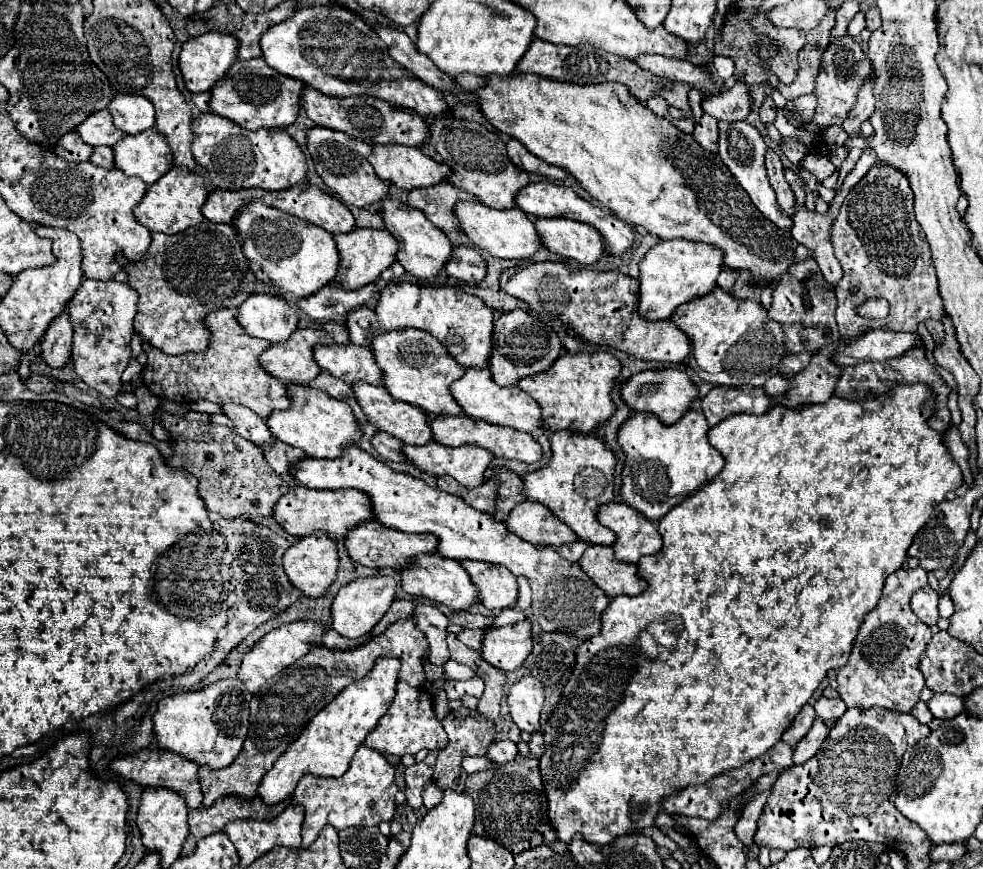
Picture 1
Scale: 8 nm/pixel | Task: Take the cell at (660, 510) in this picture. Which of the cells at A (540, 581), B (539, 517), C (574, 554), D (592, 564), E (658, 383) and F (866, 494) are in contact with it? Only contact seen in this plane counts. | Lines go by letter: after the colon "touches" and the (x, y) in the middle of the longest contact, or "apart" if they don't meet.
A: apart
B: apart
C: apart
D: apart
E: touches (661, 419)
F: touches (706, 482)

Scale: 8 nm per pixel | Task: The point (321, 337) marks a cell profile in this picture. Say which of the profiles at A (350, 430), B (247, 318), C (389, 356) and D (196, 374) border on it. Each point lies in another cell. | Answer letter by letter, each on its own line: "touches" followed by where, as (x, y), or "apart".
A: touches (298, 384)
B: touches (288, 338)
C: apart
D: touches (266, 370)

